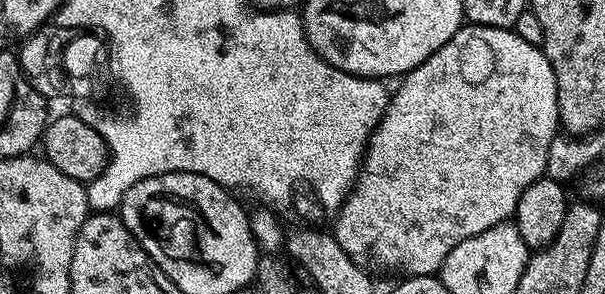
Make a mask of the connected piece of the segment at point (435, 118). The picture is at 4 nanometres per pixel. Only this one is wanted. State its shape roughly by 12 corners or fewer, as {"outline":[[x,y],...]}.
{"outline":[[462,26],[400,80],[331,234],[437,275],[512,220],[557,75]]}

